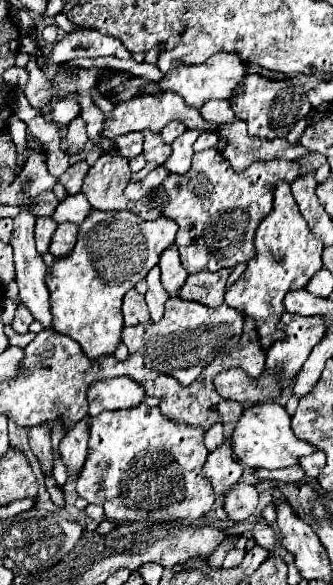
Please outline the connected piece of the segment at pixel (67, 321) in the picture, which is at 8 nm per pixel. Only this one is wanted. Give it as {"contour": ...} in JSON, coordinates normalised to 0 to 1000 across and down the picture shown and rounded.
{"contour":[[[273,361],[255,381],[237,388],[237,409],[219,429],[141,460],[135,487],[153,504],[153,535],[159,535],[159,562],[225,579],[249,603],[267,614],[291,614],[309,607],[333,607],[363,586],[363,511],[369,504],[405,491],[411,480],[435,477],[435,470],[471,453],[477,436],[520,419],[532,398],[526,378],[502,371],[477,371],[465,378],[429,378],[393,361]]]}

